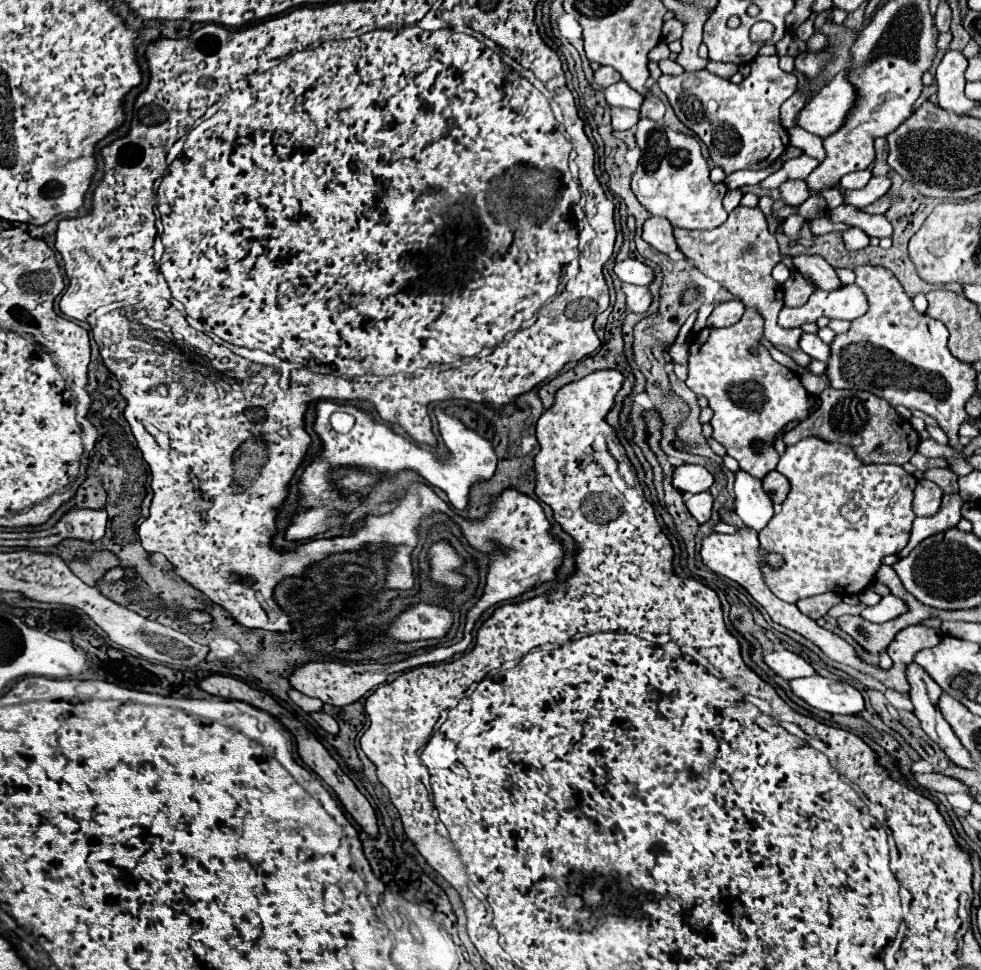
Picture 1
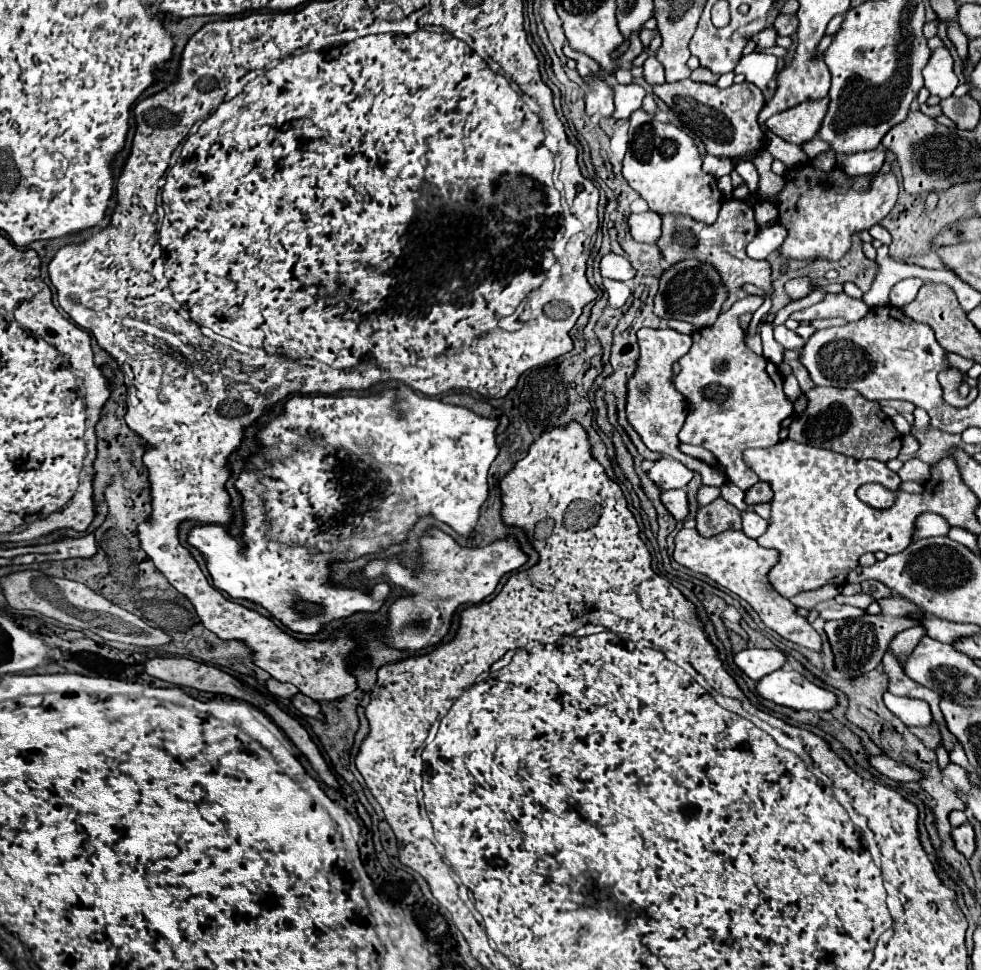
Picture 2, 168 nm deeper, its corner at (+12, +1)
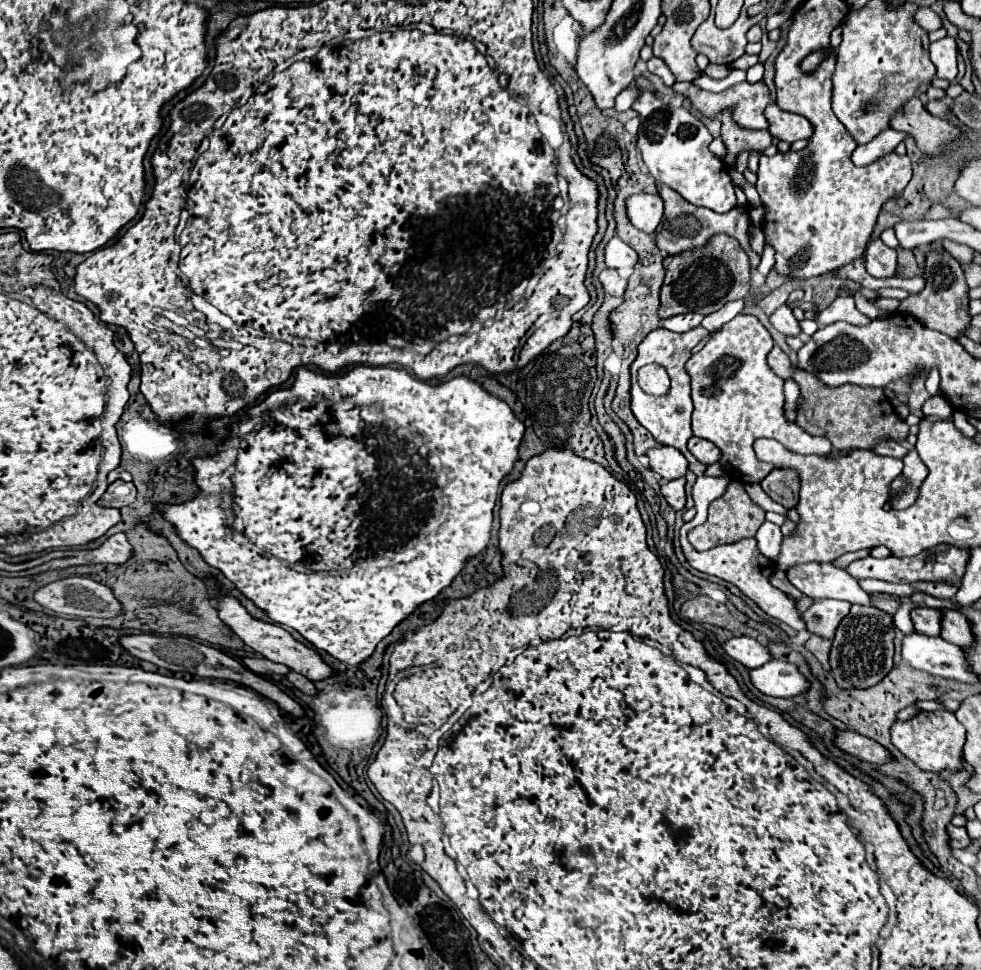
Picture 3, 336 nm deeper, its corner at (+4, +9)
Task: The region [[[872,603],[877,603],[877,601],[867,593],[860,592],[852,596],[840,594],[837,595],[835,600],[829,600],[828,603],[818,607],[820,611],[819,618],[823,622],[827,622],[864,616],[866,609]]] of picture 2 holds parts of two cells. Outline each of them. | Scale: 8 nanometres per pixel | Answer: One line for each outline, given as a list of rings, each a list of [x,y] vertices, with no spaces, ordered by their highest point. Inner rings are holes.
[[[857,593],[857,595],[846,596],[844,594],[837,595],[835,598],[835,602],[844,605],[851,605],[855,607],[859,607],[859,609],[866,610],[872,603],[877,603],[871,595],[867,595],[867,593]]]
[[[829,600],[828,603],[820,605],[818,608],[820,611],[819,618],[823,620],[823,622],[856,618],[866,614],[866,610],[851,605],[839,604],[835,602],[835,600]]]

